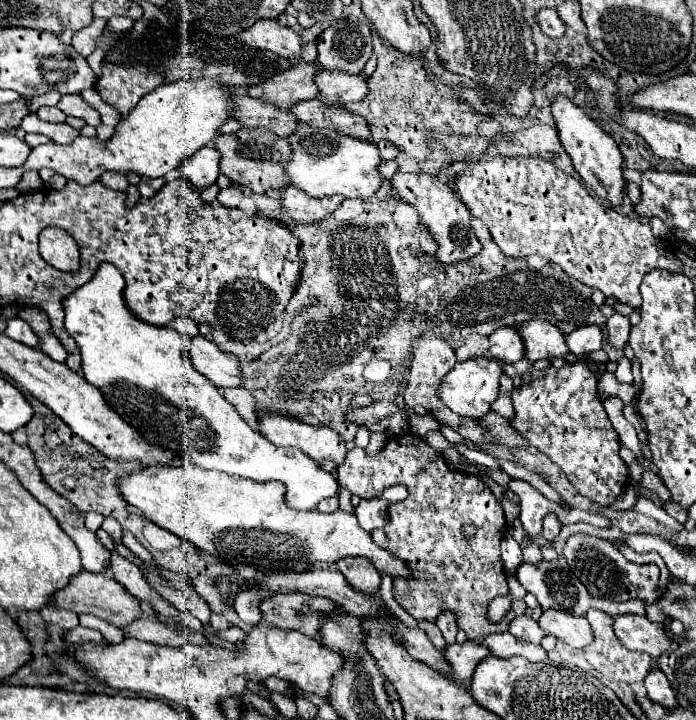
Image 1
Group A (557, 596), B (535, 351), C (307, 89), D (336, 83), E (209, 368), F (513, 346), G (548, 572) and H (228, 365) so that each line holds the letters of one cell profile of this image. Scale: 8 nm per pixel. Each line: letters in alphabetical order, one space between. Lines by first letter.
A G
B
C
D
E H
F

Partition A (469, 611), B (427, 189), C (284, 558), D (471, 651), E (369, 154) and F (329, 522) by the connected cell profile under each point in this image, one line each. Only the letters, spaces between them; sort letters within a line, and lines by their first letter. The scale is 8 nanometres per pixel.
A
B
C F
D
E

